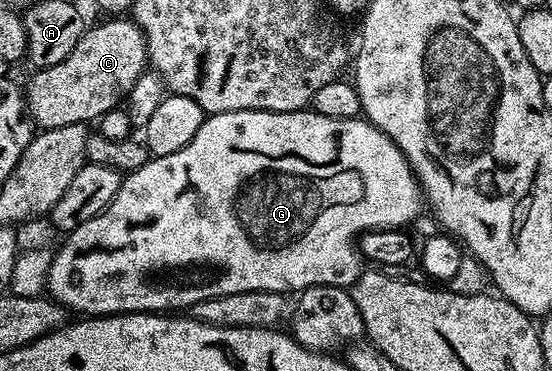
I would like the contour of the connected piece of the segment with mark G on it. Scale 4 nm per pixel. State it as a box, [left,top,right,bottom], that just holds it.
[45,109,425,317]

